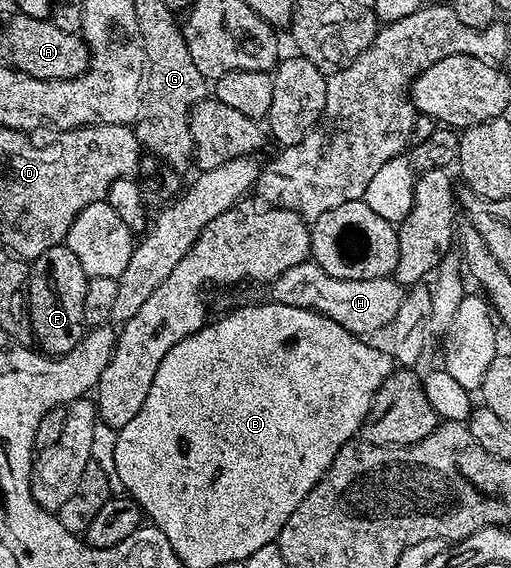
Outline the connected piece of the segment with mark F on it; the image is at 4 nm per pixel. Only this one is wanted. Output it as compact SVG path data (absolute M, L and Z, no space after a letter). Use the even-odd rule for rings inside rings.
M67 245L46 249L46 253L31 260L28 268L28 316L32 322L32 338L37 344L40 342L39 350L43 354L67 357L79 348L86 334L82 301L86 298L89 278Z

